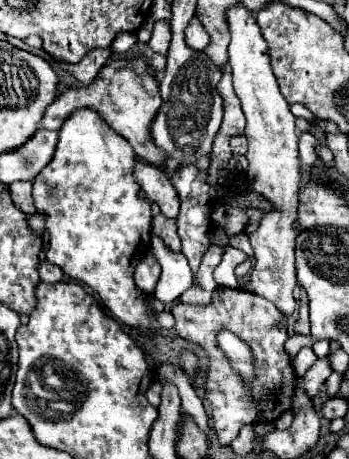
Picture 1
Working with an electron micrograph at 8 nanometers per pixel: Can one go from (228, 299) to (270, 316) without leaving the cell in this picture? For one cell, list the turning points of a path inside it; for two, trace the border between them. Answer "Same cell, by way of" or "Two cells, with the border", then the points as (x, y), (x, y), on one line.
Same cell, by way of (261, 317)

